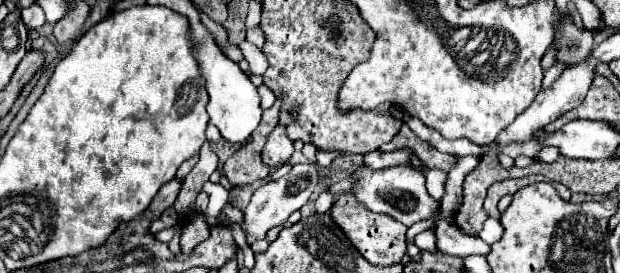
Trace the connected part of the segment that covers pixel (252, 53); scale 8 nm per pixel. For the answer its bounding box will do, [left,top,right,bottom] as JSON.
[240,41,268,75]

